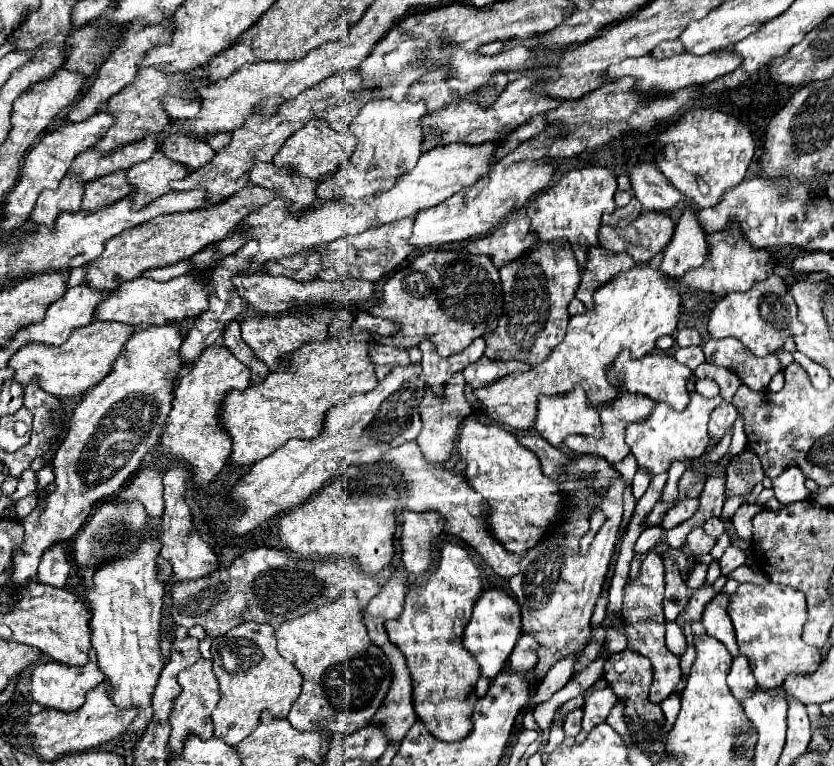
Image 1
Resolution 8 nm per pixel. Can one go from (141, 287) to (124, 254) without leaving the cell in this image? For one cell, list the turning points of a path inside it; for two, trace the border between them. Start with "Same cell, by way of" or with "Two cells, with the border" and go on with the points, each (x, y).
Two cells, with the border (112, 291), (120, 288), (122, 284), (131, 282), (132, 280), (135, 280), (136, 278), (143, 276)

